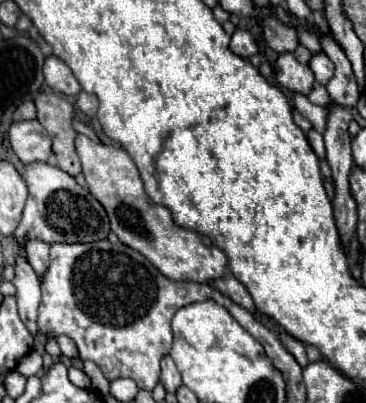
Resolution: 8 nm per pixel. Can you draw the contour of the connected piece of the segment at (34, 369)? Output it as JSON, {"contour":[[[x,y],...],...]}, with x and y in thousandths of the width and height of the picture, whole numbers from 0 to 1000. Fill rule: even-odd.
{"contour":[[[98,871],[77,876],[77,886],[60,886],[55,896],[44,896],[44,921],[60,926],[66,935],[109,931],[115,926],[115,886]]]}

